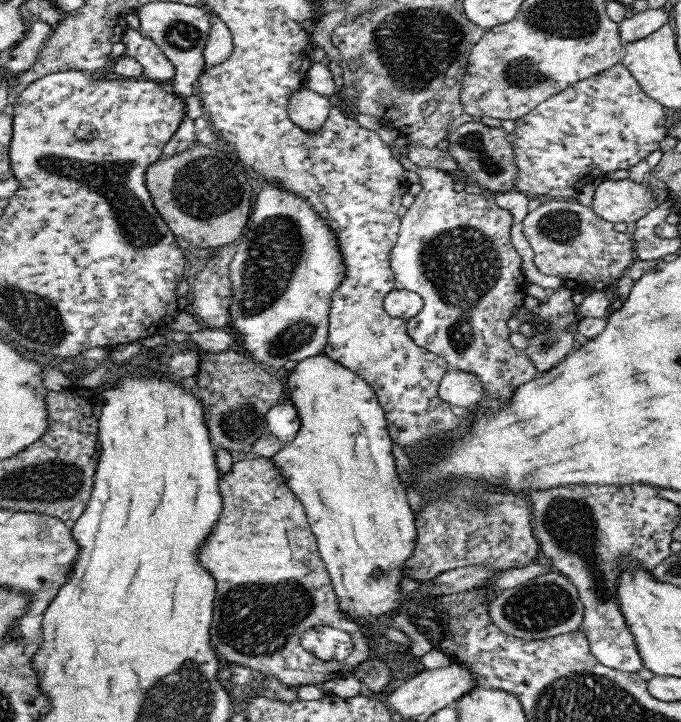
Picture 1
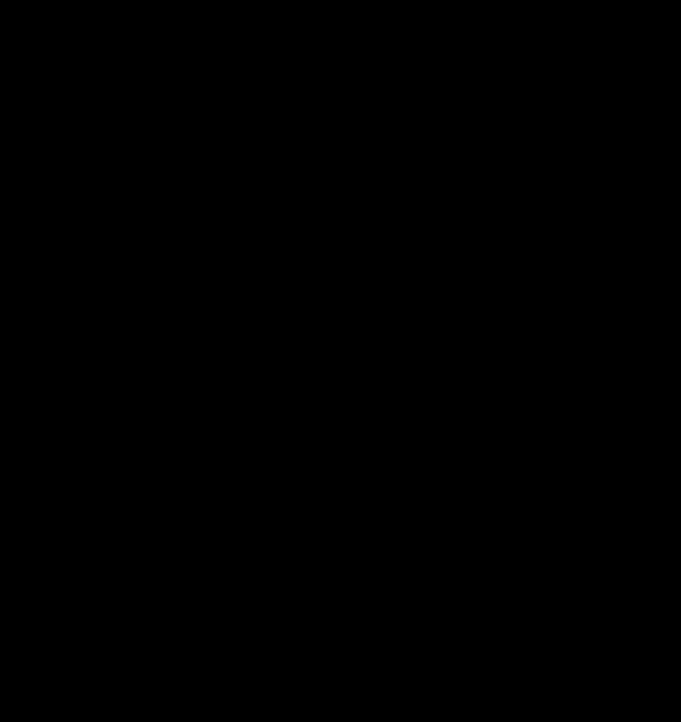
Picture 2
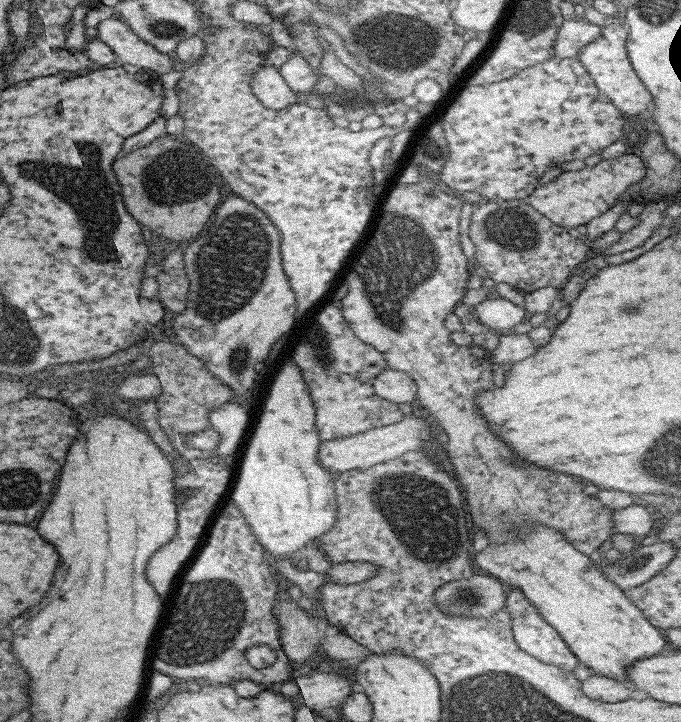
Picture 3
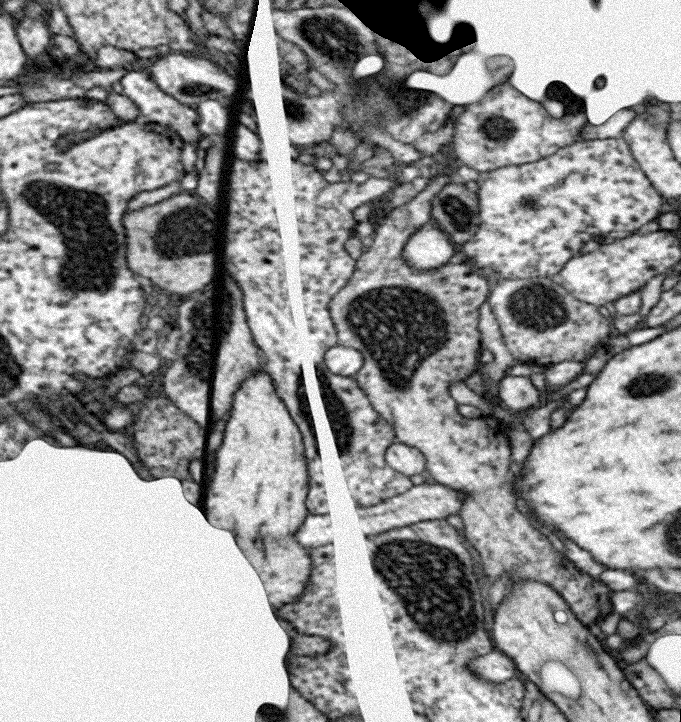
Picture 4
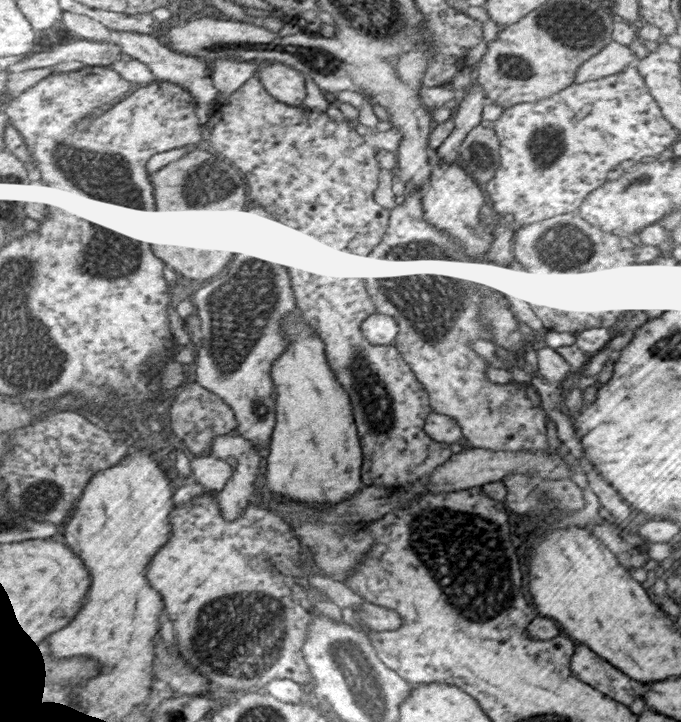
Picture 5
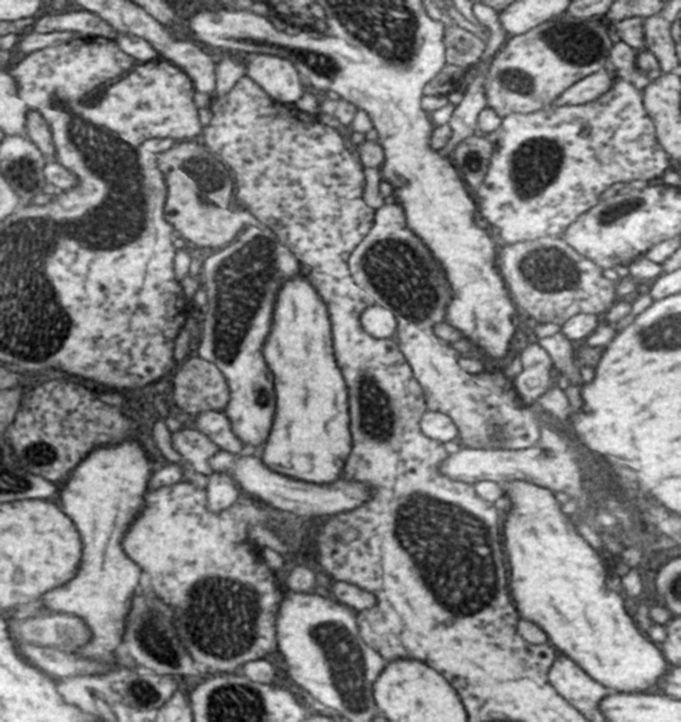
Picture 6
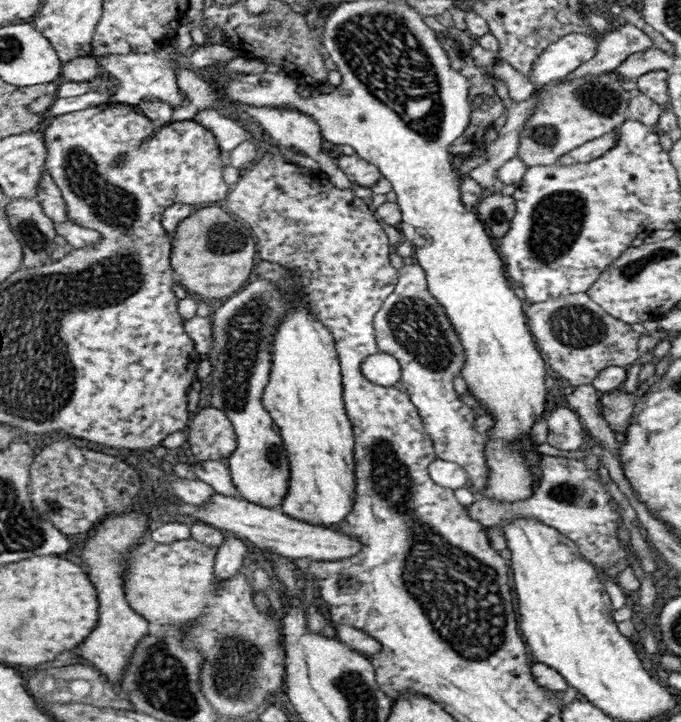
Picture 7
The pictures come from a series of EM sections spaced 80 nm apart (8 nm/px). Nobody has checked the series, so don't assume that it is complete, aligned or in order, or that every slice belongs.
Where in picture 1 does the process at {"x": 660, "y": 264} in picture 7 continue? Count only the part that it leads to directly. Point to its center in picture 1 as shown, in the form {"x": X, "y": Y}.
{"x": 617, "y": 200}

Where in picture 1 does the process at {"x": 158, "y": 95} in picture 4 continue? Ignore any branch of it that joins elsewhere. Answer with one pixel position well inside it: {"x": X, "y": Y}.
{"x": 157, "y": 66}

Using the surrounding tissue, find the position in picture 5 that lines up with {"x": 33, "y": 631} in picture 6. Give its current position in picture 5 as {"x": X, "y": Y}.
{"x": 52, "y": 673}

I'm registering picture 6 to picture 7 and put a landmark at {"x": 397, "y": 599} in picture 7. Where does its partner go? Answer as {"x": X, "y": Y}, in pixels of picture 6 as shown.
{"x": 384, "y": 551}

